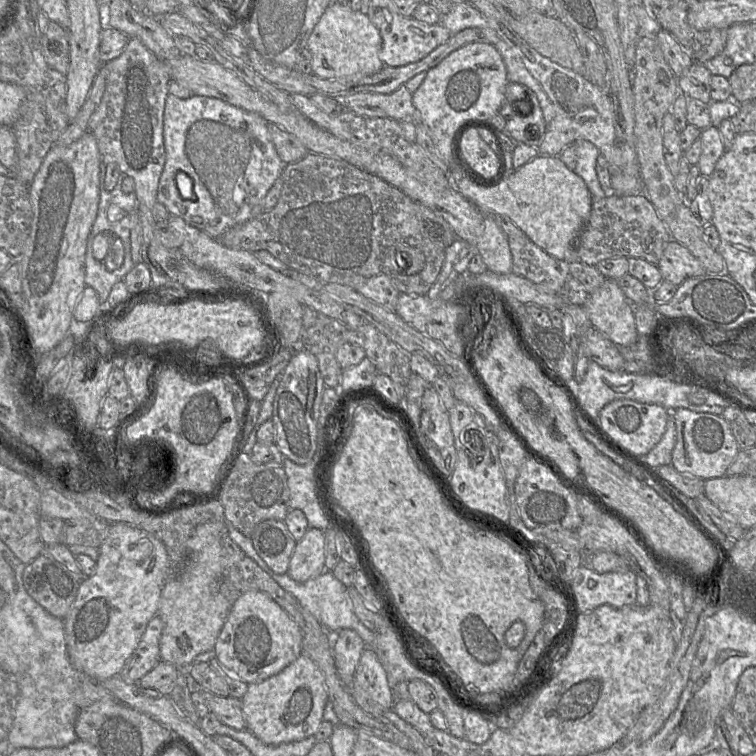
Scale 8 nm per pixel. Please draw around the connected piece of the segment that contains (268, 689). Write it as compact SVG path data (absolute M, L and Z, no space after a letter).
M304 654L278 674L248 684L247 692L241 698L247 729L268 745L295 742L313 736L323 721L327 701L324 676L318 666Z

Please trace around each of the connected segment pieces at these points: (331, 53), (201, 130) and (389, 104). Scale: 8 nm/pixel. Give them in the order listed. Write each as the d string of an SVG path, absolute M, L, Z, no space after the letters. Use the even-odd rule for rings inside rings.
M332 2L314 27L306 48L312 55L312 73L323 79L337 79L370 76L380 71L384 67L379 58L381 46L379 30L366 14Z
M169 94L163 115L163 139L166 161L160 177L157 202L163 204L171 215L181 217L213 239L263 213L263 200L286 166L270 139L268 122L264 118L217 98L192 95L180 99ZM179 172L186 173L193 181L194 198L191 200L184 200L180 194L176 182Z
M403 85L390 94L360 92L340 100L344 109L364 117L390 118L421 123L412 103L412 94Z

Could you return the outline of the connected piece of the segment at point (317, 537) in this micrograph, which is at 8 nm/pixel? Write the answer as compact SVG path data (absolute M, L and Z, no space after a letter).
M309 528L296 543L287 574L297 582L305 582L325 571L325 534L323 530Z

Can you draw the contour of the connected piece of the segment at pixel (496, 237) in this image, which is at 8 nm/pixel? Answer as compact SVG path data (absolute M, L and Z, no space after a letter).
M485 217L483 234L476 248L487 270L500 274L511 272L512 255L508 238L493 217Z

